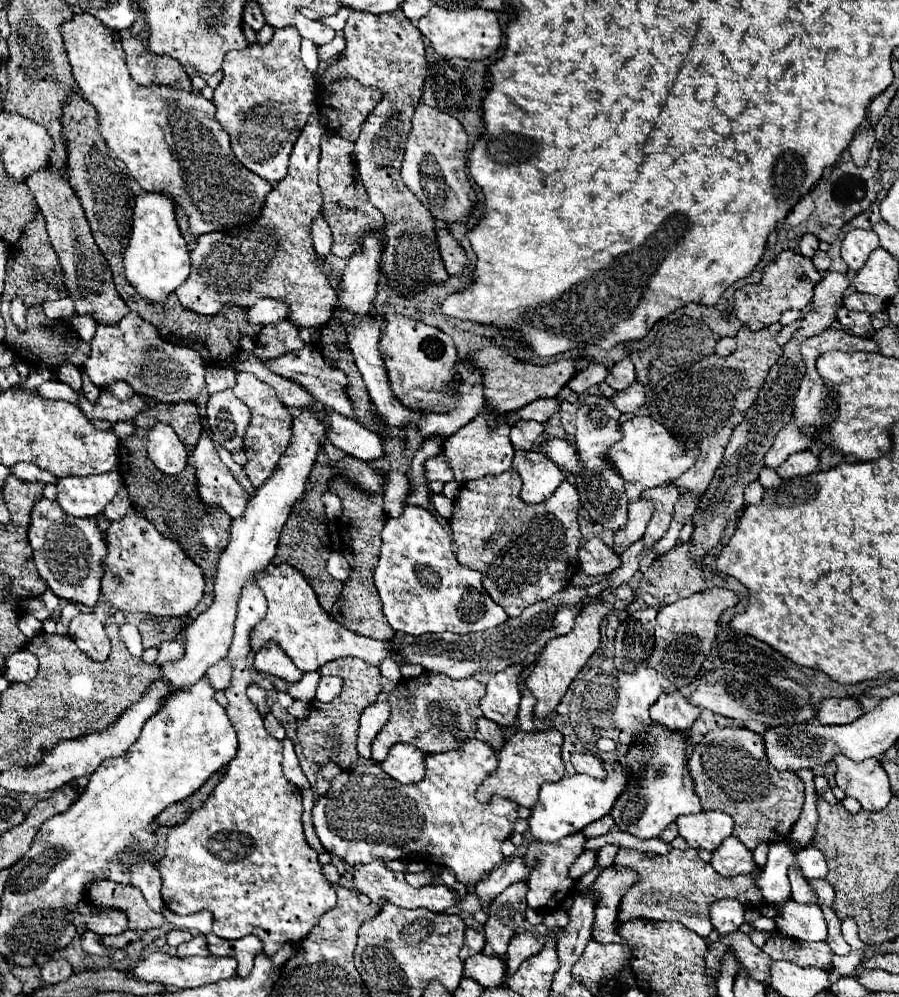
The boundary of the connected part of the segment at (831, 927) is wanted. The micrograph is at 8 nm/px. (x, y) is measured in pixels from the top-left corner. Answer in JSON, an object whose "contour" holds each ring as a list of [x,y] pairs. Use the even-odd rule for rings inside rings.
{"contour":[[[822,907],[822,913],[824,913],[824,919],[828,923],[828,945],[830,949],[836,953],[836,955],[848,955],[852,953],[852,947],[844,941],[842,933],[840,933],[840,919],[836,917],[836,913],[830,909],[830,907]]]}

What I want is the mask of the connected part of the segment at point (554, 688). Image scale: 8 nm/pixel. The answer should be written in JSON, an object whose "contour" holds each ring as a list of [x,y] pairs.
{"contour":[[[596,601],[586,605],[580,615],[576,617],[576,623],[572,627],[572,631],[568,635],[556,637],[552,641],[546,643],[546,647],[542,649],[534,671],[530,673],[530,677],[526,679],[526,687],[530,689],[530,693],[536,697],[536,707],[534,707],[534,715],[538,719],[548,717],[560,703],[560,699],[564,697],[564,693],[568,691],[570,683],[574,681],[574,677],[580,673],[580,669],[584,667],[584,663],[592,657],[592,653],[598,649],[600,645],[600,623],[606,615],[610,615],[612,611],[612,603],[610,601]]]}

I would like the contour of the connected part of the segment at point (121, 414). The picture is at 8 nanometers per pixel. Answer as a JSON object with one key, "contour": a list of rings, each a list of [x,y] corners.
{"contour":[[[78,391],[78,407],[82,409],[82,413],[90,419],[90,421],[122,421],[128,417],[134,417],[136,413],[140,413],[140,409],[144,409],[144,401],[140,395],[134,395],[128,401],[118,401],[110,391],[100,393],[98,401],[92,403],[86,399],[84,391]]]}

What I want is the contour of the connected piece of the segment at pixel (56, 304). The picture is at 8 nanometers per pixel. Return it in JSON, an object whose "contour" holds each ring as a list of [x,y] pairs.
{"contour":[[[66,299],[58,301],[42,301],[44,315],[48,319],[60,319],[60,317],[72,317],[74,315],[74,303],[68,303]]]}

